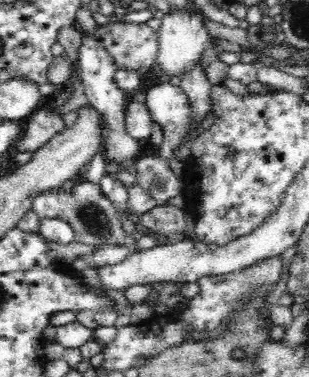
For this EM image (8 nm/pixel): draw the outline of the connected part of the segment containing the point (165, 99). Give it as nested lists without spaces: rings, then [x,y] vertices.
[[[158,83],[145,89],[145,105],[153,122],[158,122],[163,130],[163,141],[157,154],[168,161],[168,166],[179,176],[184,176],[188,165],[174,159],[174,150],[184,136],[188,135],[192,124],[192,107],[188,96],[180,86]]]

